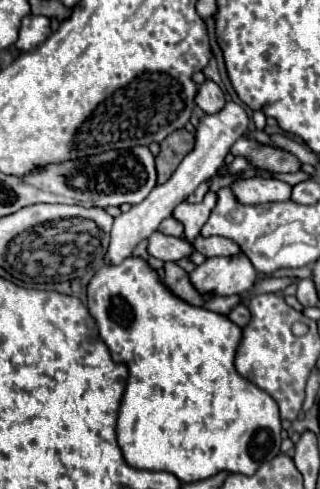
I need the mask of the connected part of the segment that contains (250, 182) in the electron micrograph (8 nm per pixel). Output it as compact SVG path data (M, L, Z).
M251 177L237 179L233 183L233 193L243 205L263 205L291 199L291 185L271 177Z

